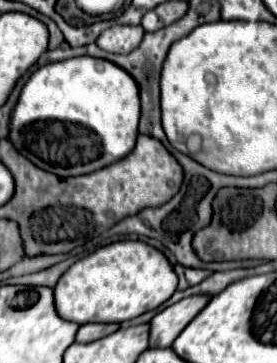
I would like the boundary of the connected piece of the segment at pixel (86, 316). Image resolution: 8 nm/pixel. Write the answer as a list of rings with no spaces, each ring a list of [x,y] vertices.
[[[117,241],[73,263],[55,285],[59,317],[83,323],[121,323],[157,309],[177,289],[177,277],[167,257],[143,241]]]

